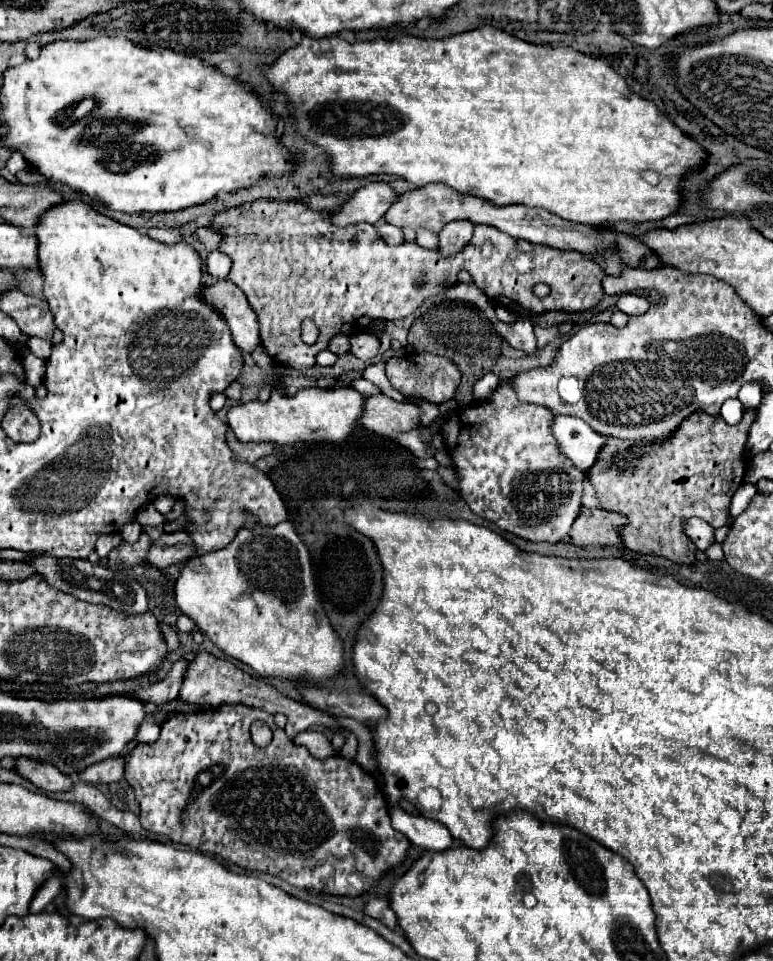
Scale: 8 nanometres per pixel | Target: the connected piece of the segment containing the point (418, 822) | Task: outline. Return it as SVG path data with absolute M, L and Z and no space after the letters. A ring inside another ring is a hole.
M391 806L389 814L391 814L393 828L403 832L415 846L431 852L445 852L451 848L453 836L441 822L429 820L425 816L407 814L399 806Z

